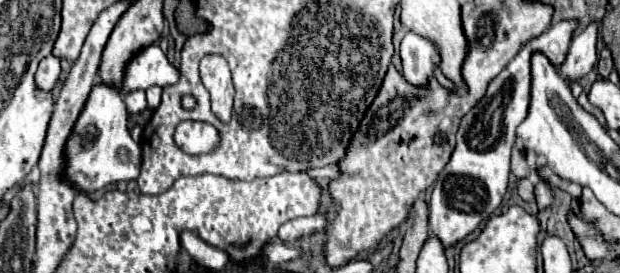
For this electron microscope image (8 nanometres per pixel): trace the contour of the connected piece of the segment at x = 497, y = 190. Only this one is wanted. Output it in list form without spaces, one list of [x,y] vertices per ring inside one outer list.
[[[560,21],[538,39],[526,43],[518,55],[488,83],[484,97],[462,117],[458,127],[458,145],[450,155],[444,171],[438,175],[430,197],[430,231],[444,247],[454,245],[478,227],[482,219],[502,203],[510,175],[510,151],[516,141],[516,127],[524,121],[530,103],[530,55],[542,51],[556,65],[562,63],[570,37],[578,27],[576,21]]]

